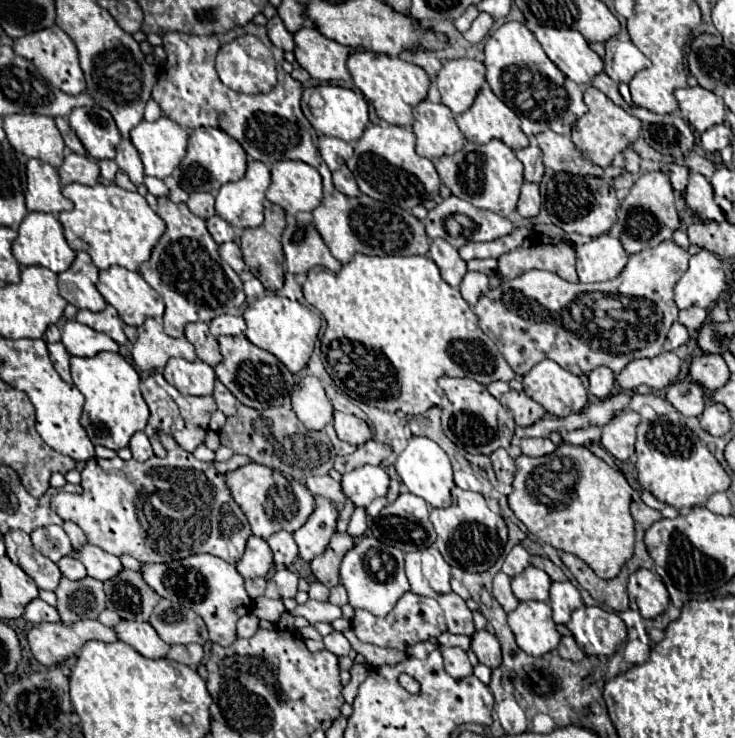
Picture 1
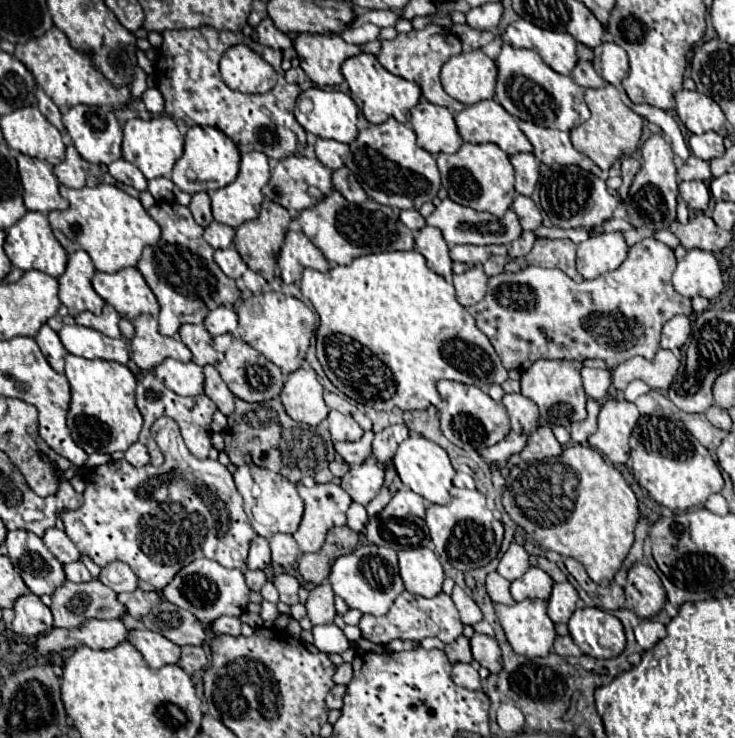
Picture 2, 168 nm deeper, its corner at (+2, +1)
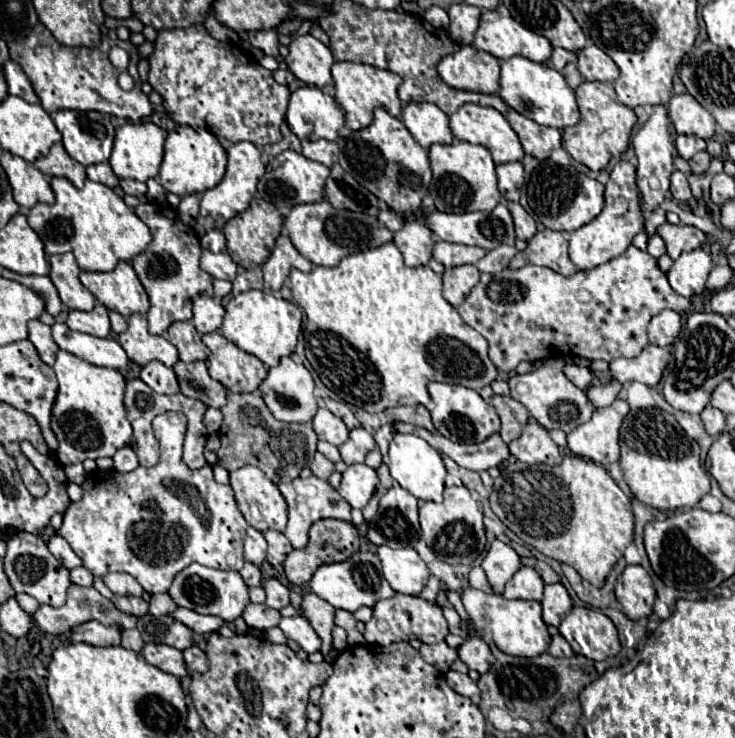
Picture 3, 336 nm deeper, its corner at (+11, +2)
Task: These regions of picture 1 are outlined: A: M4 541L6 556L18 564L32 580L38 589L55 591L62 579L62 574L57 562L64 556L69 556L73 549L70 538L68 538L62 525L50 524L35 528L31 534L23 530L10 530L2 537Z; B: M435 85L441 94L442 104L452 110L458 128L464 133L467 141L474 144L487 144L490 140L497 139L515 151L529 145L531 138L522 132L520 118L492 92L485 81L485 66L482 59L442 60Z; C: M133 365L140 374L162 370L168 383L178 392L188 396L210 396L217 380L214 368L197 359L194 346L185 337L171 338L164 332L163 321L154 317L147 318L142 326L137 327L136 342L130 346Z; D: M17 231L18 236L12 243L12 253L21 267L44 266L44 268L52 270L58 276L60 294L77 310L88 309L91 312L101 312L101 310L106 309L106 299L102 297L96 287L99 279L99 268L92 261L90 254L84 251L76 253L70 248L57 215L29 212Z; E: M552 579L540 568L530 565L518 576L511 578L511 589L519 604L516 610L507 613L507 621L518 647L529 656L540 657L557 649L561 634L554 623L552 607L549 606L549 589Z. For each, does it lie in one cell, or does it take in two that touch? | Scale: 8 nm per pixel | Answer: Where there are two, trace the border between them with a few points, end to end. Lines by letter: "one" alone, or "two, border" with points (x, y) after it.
A: two, border (29, 535), (31, 543), (56, 563)
B: two, border (485, 81), (469, 107), (455, 115)
C: two, border (196, 359), (190, 361), (184, 357), (172, 356), (166, 362), (163, 369)
D: two, border (76, 253), (71, 263), (56, 274)
E: two, border (519, 601), (533, 599), (548, 603)

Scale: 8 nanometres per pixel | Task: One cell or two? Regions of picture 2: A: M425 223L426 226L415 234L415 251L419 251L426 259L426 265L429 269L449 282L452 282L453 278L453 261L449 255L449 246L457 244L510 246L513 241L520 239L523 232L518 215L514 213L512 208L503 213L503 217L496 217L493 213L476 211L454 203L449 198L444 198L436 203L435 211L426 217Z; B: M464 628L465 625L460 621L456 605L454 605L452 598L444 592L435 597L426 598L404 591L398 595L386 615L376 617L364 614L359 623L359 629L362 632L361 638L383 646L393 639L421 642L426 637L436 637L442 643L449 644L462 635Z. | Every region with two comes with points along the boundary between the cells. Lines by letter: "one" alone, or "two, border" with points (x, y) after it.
A: two, border (426, 225), (435, 226), (449, 245)
B: one

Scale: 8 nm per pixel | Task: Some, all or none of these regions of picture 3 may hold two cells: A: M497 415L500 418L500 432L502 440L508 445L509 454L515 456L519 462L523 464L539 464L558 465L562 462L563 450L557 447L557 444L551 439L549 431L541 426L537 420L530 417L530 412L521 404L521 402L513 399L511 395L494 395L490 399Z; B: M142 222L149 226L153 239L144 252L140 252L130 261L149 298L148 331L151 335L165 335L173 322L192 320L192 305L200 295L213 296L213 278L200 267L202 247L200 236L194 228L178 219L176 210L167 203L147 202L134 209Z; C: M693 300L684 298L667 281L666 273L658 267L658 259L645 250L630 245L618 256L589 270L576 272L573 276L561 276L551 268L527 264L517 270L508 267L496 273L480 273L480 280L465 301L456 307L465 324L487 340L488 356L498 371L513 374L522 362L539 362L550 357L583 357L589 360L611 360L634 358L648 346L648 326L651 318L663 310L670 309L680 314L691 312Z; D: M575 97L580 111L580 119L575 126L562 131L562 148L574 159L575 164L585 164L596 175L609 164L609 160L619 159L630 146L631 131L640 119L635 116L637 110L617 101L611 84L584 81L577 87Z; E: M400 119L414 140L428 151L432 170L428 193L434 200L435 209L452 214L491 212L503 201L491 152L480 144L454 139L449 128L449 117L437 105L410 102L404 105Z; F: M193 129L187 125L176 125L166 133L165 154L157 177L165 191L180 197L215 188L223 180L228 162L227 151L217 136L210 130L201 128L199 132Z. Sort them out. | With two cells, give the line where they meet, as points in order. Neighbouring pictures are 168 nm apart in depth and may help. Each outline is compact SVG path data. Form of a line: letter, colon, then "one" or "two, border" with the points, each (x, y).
A: two, border (529, 416), (520, 434), (508, 445)
B: one
C: one
D: one
E: two, border (454, 139), (451, 143), (435, 143), (427, 150)
F: one

